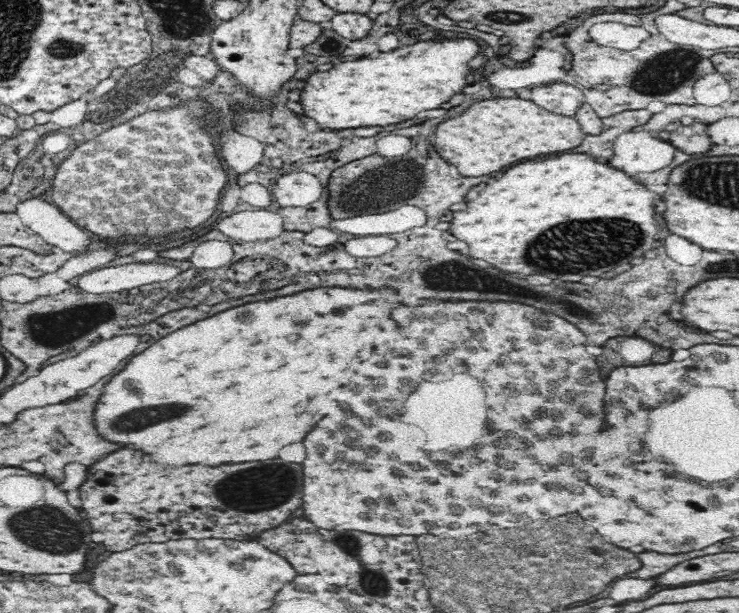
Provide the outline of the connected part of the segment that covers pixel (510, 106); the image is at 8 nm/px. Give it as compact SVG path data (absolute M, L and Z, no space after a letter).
M490 98L490 100L480 100L480 102L472 104L458 118L452 118L452 120L438 124L434 144L436 144L438 154L444 160L448 160L450 164L454 164L462 176L484 176L484 174L498 172L500 168L516 164L526 158L576 148L582 144L585 136L583 128L574 117L558 116L554 112L548 112L548 110L536 106L530 100L522 100L522 98Z

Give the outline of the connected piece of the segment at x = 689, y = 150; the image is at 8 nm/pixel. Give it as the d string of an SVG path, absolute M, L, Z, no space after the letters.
M684 121L674 132L664 135L668 142L686 154L698 154L710 150L713 142L706 131L707 124L696 121Z

